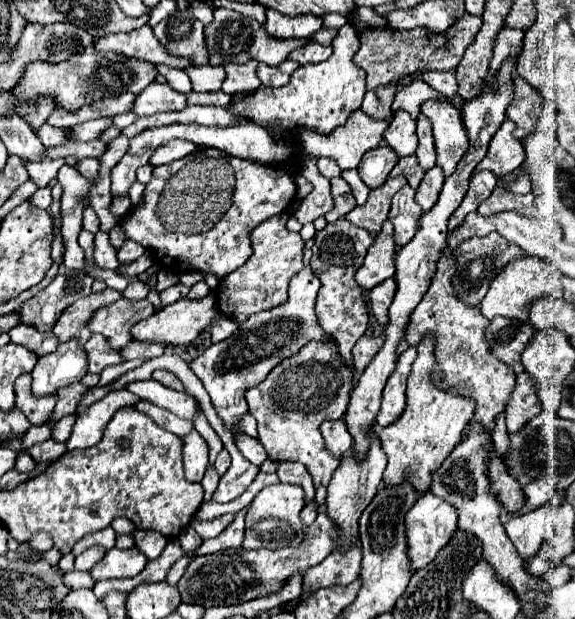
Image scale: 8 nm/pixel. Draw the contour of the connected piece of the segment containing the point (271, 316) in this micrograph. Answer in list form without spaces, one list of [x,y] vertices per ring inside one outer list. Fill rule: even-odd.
[[[304,248],[304,268],[291,278],[291,296],[285,304],[281,304],[273,310],[261,312],[261,314],[253,314],[247,322],[243,322],[237,328],[237,332],[233,336],[229,336],[227,340],[223,340],[219,344],[209,346],[201,356],[197,356],[191,362],[191,370],[203,382],[203,386],[205,386],[207,394],[211,396],[211,402],[217,410],[217,416],[223,420],[225,428],[231,434],[243,432],[239,428],[239,422],[247,414],[245,392],[249,388],[263,382],[265,376],[281,360],[285,360],[287,356],[297,352],[309,340],[323,340],[323,342],[331,340],[331,336],[325,336],[325,332],[321,332],[321,326],[315,320],[313,306],[315,306],[315,296],[319,292],[319,278],[311,270],[312,254],[311,249]]]

